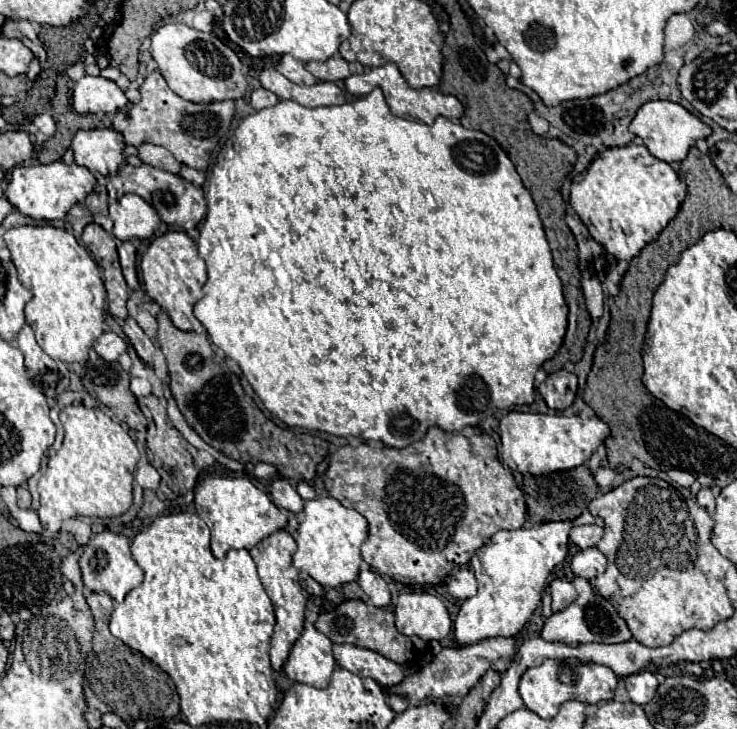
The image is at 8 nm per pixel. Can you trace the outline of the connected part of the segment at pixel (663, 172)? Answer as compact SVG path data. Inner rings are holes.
M626 145L606 149L590 163L582 181L572 181L570 203L608 253L630 261L676 217L684 197L686 185L668 163L656 159L644 145Z

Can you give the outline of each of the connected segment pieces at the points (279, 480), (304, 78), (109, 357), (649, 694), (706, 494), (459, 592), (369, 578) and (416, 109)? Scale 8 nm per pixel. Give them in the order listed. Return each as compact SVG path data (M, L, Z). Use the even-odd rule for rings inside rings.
M276 477L272 481L270 495L272 495L272 501L278 507L284 507L284 509L288 509L292 513L300 513L304 509L304 499L296 493L296 489L284 477Z
M284 55L284 57L280 59L280 63L276 65L276 69L278 69L284 77L288 77L290 81L294 81L294 83L298 83L298 85L308 85L308 71L304 69L302 61L294 59L292 55Z
M106 331L102 333L96 343L94 343L94 351L104 359L104 361L116 361L118 355L122 355L126 351L126 343L124 339L120 339L116 333Z
M648 671L628 675L624 683L626 683L630 699L638 705L646 705L656 695L656 687L658 687L658 679Z
M704 487L704 489L700 489L698 491L698 495L696 495L696 499L698 499L698 503L712 515L714 513L714 495L712 495L712 491L708 489L708 487Z
M464 565L464 567L458 567L450 573L448 577L448 593L456 599L468 599L472 595L476 595L476 589L478 589L478 583L476 583L476 577L474 577L474 571Z
M366 563L360 569L358 583L360 583L362 591L370 597L372 605L376 605L376 607L388 607L390 605L390 591L388 591L386 579L382 575L378 575L374 569L370 569Z
M386 63L382 67L370 69L370 71L362 73L362 75L350 75L344 83L346 83L346 91L350 95L356 95L356 97L366 95L368 91L380 87L382 93L384 93L384 97L386 97L386 103L388 103L390 111L394 115L410 119L410 121L422 121L426 125L432 125L438 115L448 117L448 119L460 119L462 113L464 113L462 103L454 95L444 95L444 93L440 93L436 89L430 89L430 87L424 87L424 89L412 89L412 87L408 87L408 83L404 81L402 73L398 71L398 67L394 63Z

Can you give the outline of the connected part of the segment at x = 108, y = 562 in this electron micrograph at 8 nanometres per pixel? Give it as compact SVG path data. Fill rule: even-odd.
M112 531L96 533L90 539L90 543L84 547L84 555L80 557L80 569L82 569L84 585L90 591L108 593L118 603L124 601L126 593L132 591L134 587L138 587L142 583L142 579L144 579L142 569L134 563L132 555L130 555L128 539L124 535L118 535L118 533L112 533Z

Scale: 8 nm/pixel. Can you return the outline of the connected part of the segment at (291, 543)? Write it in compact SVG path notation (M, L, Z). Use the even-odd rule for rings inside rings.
M276 531L270 537L262 539L254 549L250 549L250 555L258 567L260 581L274 605L276 613L276 627L272 635L272 647L270 647L270 661L274 671L282 671L284 663L288 661L288 655L292 651L292 645L302 633L304 627L304 611L306 611L306 591L300 587L298 581L298 569L292 567L292 553L296 551L296 541L286 531Z

